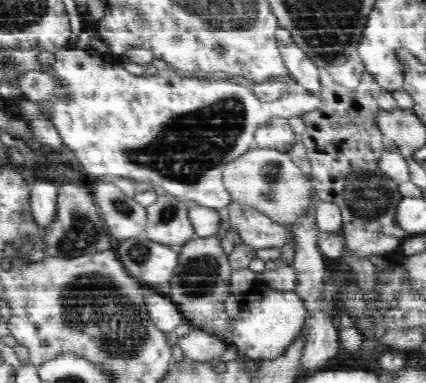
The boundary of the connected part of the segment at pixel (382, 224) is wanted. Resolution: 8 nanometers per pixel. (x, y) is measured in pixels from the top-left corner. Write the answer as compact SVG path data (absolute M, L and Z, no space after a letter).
M365 71L362 73L360 84L354 89L346 89L345 93L331 93L332 86L323 88L318 95L320 104L317 109L302 115L307 133L303 134L303 145L306 147L306 158L310 163L308 173L314 181L316 198L321 202L334 203L341 211L343 219L344 239L349 255L357 255L368 259L371 255L389 253L399 247L409 237L396 221L397 205L403 196L399 192L399 183L393 181L388 174L380 173L379 161L383 151L383 137L376 124L380 104L378 95L383 88L377 80Z

